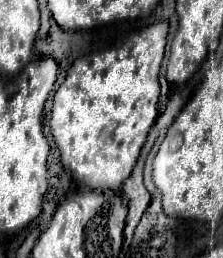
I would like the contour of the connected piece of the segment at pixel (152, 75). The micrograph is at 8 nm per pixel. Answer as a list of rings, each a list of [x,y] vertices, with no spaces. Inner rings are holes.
[[[153,23],[130,33],[125,41],[111,49],[79,57],[67,71],[65,81],[53,97],[49,125],[61,151],[61,163],[73,173],[79,185],[91,191],[119,191],[123,181],[131,175],[133,165],[137,163],[141,147],[147,139],[147,133],[159,115],[159,67],[167,43],[167,31],[167,23]]]

